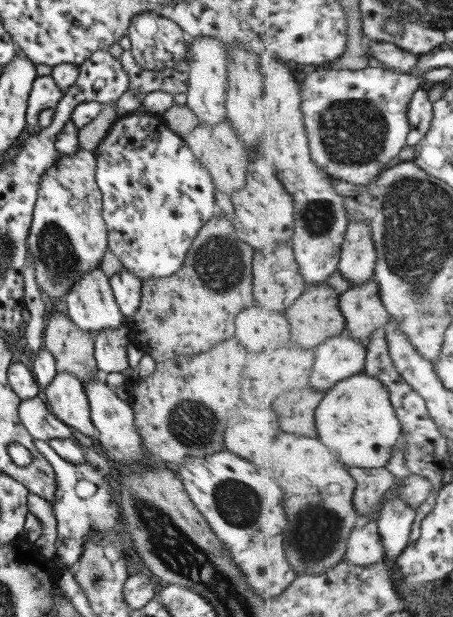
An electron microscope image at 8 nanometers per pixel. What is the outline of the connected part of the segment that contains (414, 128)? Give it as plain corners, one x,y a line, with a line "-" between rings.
419,89
410,105
411,133
408,143
415,148
429,134
434,120
434,103
431,102
430,94
425,89

